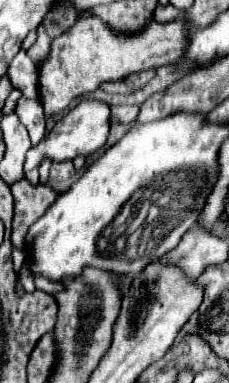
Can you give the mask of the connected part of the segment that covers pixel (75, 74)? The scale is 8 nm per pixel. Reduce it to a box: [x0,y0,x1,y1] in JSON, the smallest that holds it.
[38,17,190,115]

